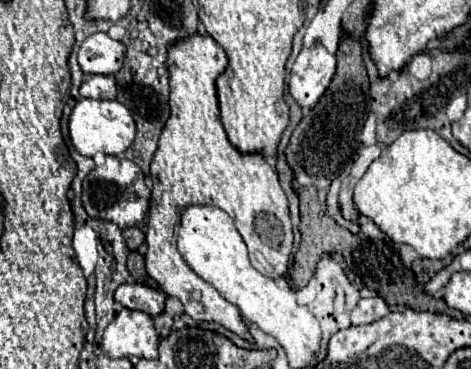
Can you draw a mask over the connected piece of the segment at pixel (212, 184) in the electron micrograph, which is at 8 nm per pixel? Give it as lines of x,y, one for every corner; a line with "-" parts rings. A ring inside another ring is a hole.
194,33
184,39
178,39
174,45
168,47
168,77
170,77
170,117
160,131
158,149
150,163
150,179
152,179
152,195
150,195
150,207
148,207
148,229
146,229
146,271
148,275
162,287
166,295
172,295
180,299
184,305
184,313
188,313
196,321
214,321
222,327
238,333
244,339
252,339
246,331
246,325
240,315
236,315
234,309
230,309
230,303
220,301
220,305
204,303
206,311
196,311
196,273
182,261
182,255
176,249
176,235
180,227
180,213
184,205
204,205
212,203
220,209
224,209
236,223
242,239
248,245
250,259
254,267
268,275
268,277
282,277
288,271
288,257
292,251
292,223
290,223
290,211
286,195
278,183
276,171
268,165
262,153
242,153
238,151
226,137
226,131
220,121
220,109
216,103
216,77
226,69
226,53
224,49
206,33

